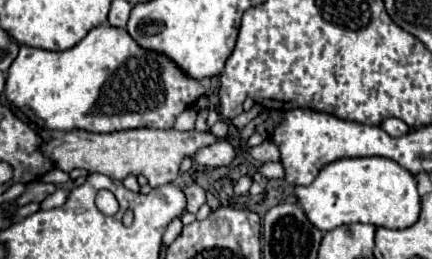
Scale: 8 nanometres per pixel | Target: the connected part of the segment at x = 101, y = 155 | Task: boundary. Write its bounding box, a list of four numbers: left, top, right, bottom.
[41,128,219,188]

